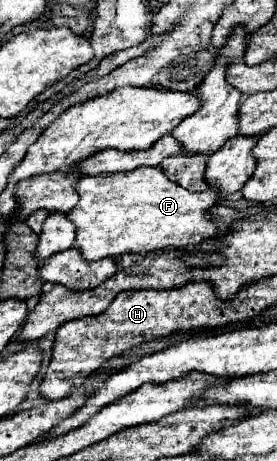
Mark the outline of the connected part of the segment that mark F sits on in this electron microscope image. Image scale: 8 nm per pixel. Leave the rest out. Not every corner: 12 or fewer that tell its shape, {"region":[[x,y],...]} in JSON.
{"region":[[160,168],[80,176],[68,218],[94,262],[216,238],[218,190]]}

